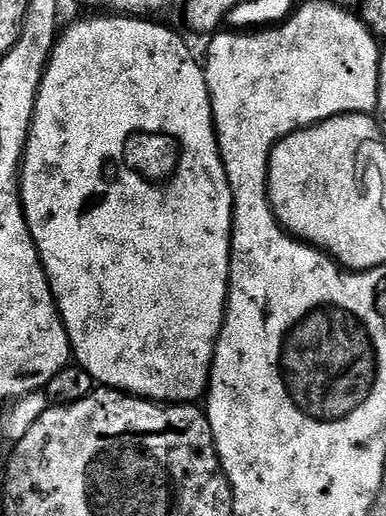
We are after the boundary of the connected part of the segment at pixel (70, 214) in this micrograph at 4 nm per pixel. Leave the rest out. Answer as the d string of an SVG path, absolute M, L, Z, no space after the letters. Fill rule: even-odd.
M110 16L114 18L84 18L76 22L68 31L57 37L56 47L52 49L52 58L44 73L44 79L36 101L36 115L32 121L32 132L28 138L28 147L24 154L24 165L20 177L21 198L24 201L24 215L32 233L34 244L40 253L40 262L48 274L48 282L52 285L52 295L56 298L56 306L64 321L68 339L72 345L72 356L75 365L80 366L90 375L93 383L109 390L118 390L131 394L136 398L147 398L157 404L192 404L205 397L212 377L212 361L216 355L216 342L220 339L220 329L224 326L224 316L228 308L228 292L232 273L232 189L226 176L226 168L222 164L220 145L216 143L216 123L212 120L212 101L208 95L208 82L204 78L205 67L192 59L192 50L172 30L158 26L156 21L143 22L140 16Z

